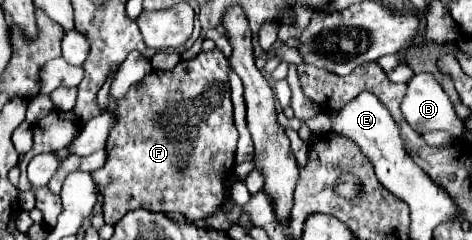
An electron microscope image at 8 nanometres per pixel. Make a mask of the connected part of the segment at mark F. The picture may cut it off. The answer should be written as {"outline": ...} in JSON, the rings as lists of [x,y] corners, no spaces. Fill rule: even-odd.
{"outline":[[[213,48],[209,52],[201,52],[197,54],[193,60],[183,60],[179,62],[173,70],[165,72],[165,70],[153,70],[151,74],[147,74],[141,82],[129,86],[129,90],[125,92],[123,100],[115,100],[109,94],[109,102],[107,102],[107,110],[115,116],[115,126],[109,130],[109,138],[107,138],[107,162],[103,168],[95,170],[91,176],[99,188],[99,194],[103,196],[103,216],[107,224],[115,224],[117,220],[121,220],[129,210],[135,208],[147,208],[153,212],[165,212],[165,214],[181,214],[187,222],[195,222],[201,218],[209,218],[221,204],[223,204],[223,188],[225,188],[225,178],[231,172],[233,164],[235,164],[235,146],[237,146],[237,128],[233,124],[233,104],[231,104],[231,90],[229,90],[229,60],[223,56],[223,52],[219,48]]]}

